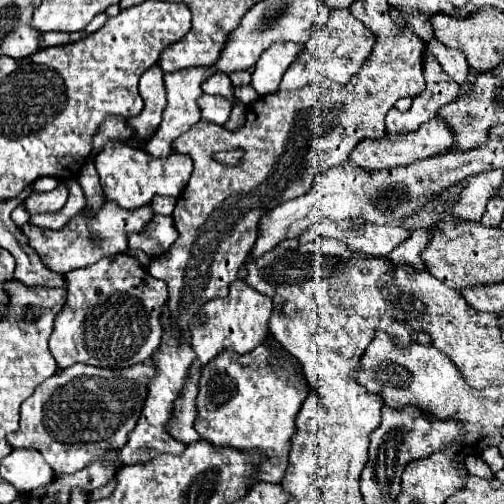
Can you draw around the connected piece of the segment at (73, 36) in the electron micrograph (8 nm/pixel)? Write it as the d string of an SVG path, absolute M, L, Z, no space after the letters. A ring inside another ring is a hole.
M48 32L44 36L44 42L46 42L46 46L62 46L66 42L76 42L80 38L82 38L82 32L56 32L56 34Z

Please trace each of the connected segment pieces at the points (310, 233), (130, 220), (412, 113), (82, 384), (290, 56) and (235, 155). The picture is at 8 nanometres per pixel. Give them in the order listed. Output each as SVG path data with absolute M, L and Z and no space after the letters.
M322 220L318 224L312 224L306 228L300 236L300 244L314 242L318 238L336 238L344 242L352 252L370 254L370 256L386 256L394 250L396 244L410 238L410 232L402 226L352 226L348 222L334 222L334 220Z
M104 202L104 206L96 214L88 214L88 212L78 214L60 230L40 228L30 222L22 224L20 230L28 238L30 248L38 252L42 262L52 272L66 274L76 268L92 266L102 258L122 254L128 246L128 240L126 240L128 234L130 232L144 232L146 224L150 224L152 218L154 218L154 212L152 212L150 204L140 206L138 210L124 210L124 208L118 208L118 204L114 204L114 202Z
M430 52L424 56L424 78L426 78L426 90L414 98L408 112L396 110L393 107L385 118L387 134L406 134L420 128L430 116L436 116L438 108L444 104L454 102L460 96L460 86L442 72L442 66Z
M74 364L66 368L66 372L56 372L46 382L42 382L36 392L21 405L20 425L17 431L7 435L12 448L34 448L38 450L48 464L54 464L56 474L72 474L78 472L92 462L100 460L108 450L120 450L128 434L134 430L136 420L142 412L142 404L146 400L146 384L154 376L154 364L136 364L122 370L108 368L90 368L86 364Z
M290 42L272 44L266 52L262 52L258 62L254 64L250 86L260 96L274 94L278 90L282 74L296 60L296 56L302 52L302 48L304 48L304 44L290 44Z
M232 148L232 150L220 152L220 154L216 154L216 160L226 164L226 166L238 166L238 162L242 160L242 150L240 148Z

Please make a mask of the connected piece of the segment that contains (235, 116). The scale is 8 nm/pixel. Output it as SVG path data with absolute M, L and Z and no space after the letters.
M234 104L232 114L230 114L228 122L224 124L224 128L230 130L230 132L236 132L238 128L242 128L244 122L246 122L246 114L244 114L244 112L246 112L246 106L244 106L244 104Z

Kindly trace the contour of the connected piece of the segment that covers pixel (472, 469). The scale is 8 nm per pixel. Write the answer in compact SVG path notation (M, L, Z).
M468 456L466 458L466 468L474 476L480 476L480 478L486 478L486 480L494 478L494 472L488 468L488 464L480 456Z

